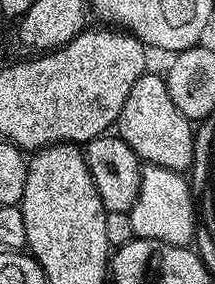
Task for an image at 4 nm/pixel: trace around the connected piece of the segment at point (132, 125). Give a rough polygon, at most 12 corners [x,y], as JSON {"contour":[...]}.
{"contour":[[153,70],[115,125],[138,160],[193,167],[194,125]]}

